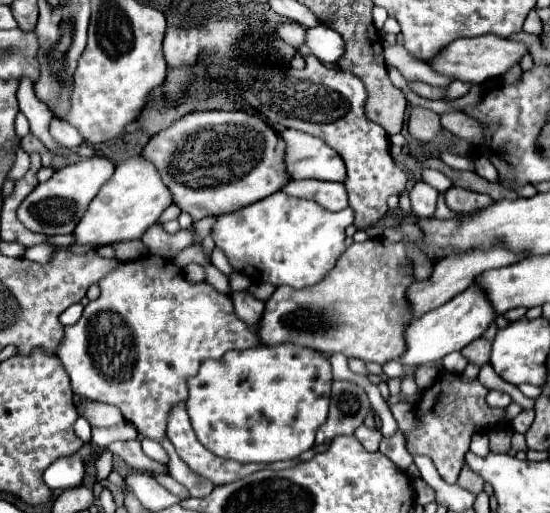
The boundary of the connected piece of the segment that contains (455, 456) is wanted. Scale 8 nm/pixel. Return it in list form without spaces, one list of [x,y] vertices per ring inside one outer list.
[[[441,371],[437,381],[421,393],[419,403],[415,405],[413,429],[405,433],[405,447],[411,455],[427,455],[433,459],[439,475],[445,483],[455,483],[459,471],[465,461],[467,443],[473,433],[491,431],[497,427],[509,427],[507,411],[493,409],[485,403],[489,389],[479,383],[479,379],[463,379],[463,375],[455,375],[449,371]]]

